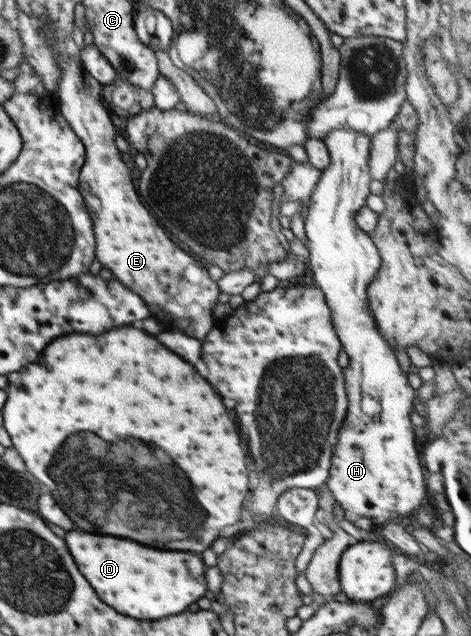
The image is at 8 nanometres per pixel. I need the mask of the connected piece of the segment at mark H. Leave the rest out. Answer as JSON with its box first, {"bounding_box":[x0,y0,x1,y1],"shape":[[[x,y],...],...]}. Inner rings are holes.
{"bounding_box":[304,128,432,530],"shape":[[[339,128],[328,132],[323,142],[330,152],[330,163],[322,171],[317,186],[306,201],[304,213],[306,245],[310,250],[307,261],[308,273],[323,291],[332,312],[335,332],[349,356],[349,365],[344,368],[348,407],[338,434],[337,446],[331,457],[329,479],[325,485],[344,510],[345,520],[357,528],[371,530],[375,524],[383,525],[389,519],[412,515],[426,502],[432,501],[432,498],[427,496],[428,488],[425,487],[420,464],[421,456],[415,447],[415,426],[409,419],[414,409],[417,390],[409,385],[406,372],[399,364],[388,340],[385,340],[380,328],[377,328],[368,303],[368,286],[376,276],[382,261],[373,239],[357,226],[354,216],[366,205],[366,198],[372,193],[372,178],[368,170],[371,137],[354,130]]]}

